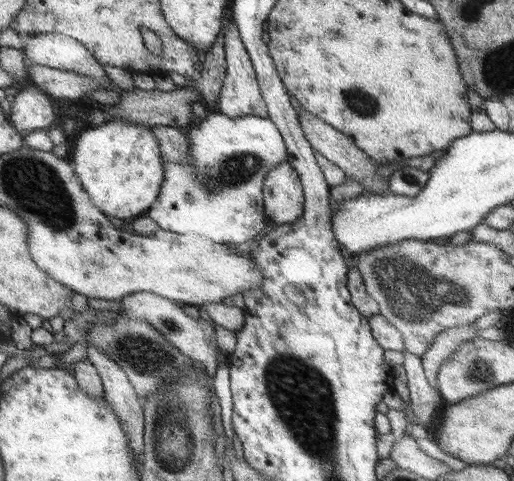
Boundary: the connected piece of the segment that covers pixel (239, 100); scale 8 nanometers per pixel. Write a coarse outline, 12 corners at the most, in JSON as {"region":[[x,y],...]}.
{"region":[[235,21],[224,33],[227,74],[217,111],[267,117]]}

